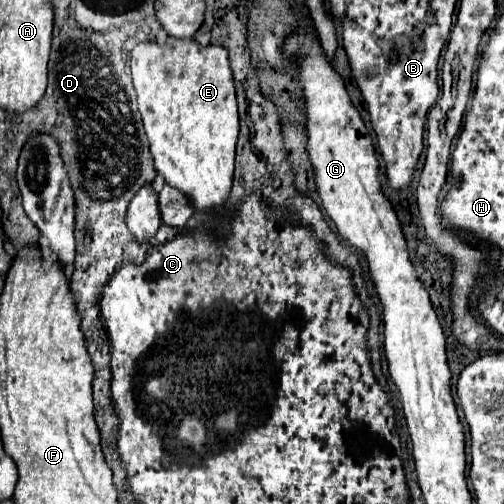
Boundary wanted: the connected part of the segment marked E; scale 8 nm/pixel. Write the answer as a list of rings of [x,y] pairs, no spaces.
[[[173,36],[165,44],[143,40],[131,50],[131,70],[157,172],[169,186],[187,194],[197,210],[221,206],[231,192],[239,136],[227,48],[213,44],[203,48],[193,38]]]

